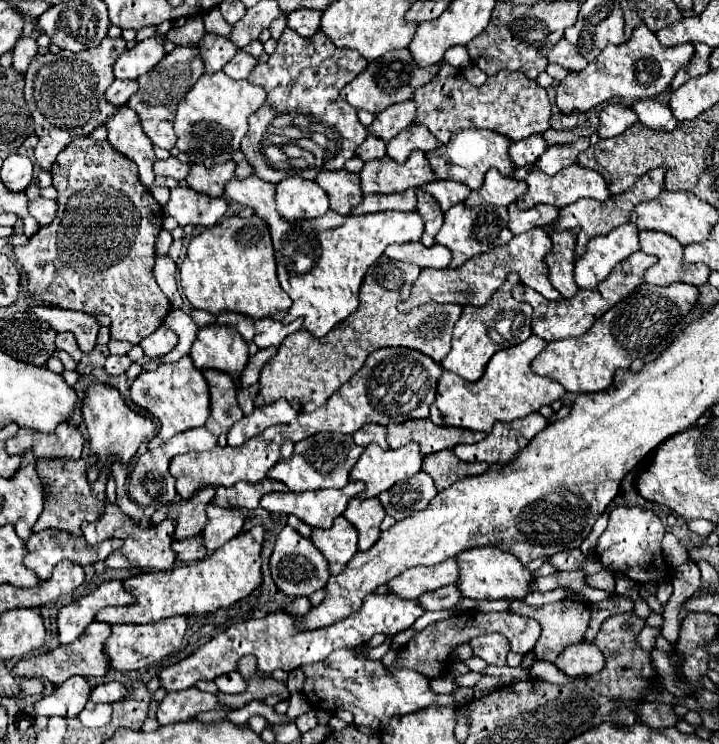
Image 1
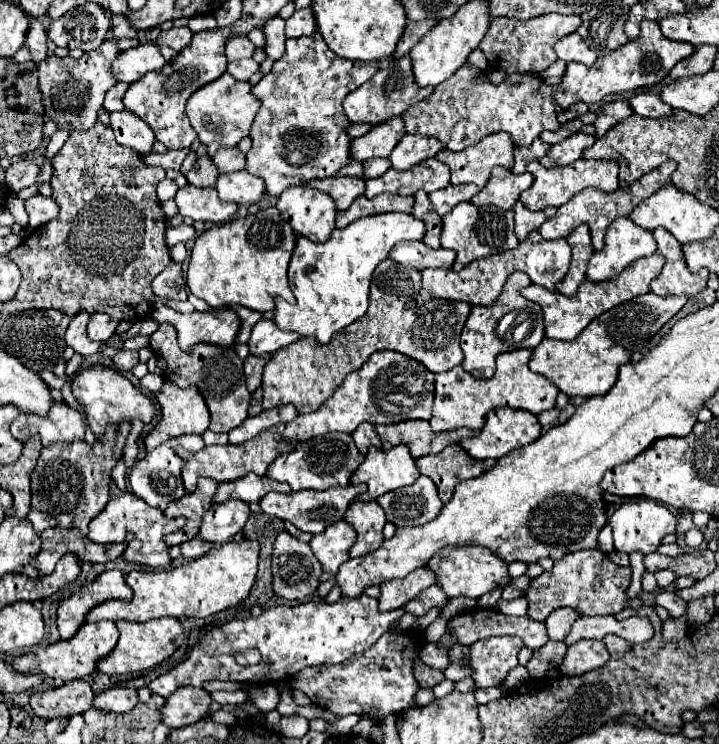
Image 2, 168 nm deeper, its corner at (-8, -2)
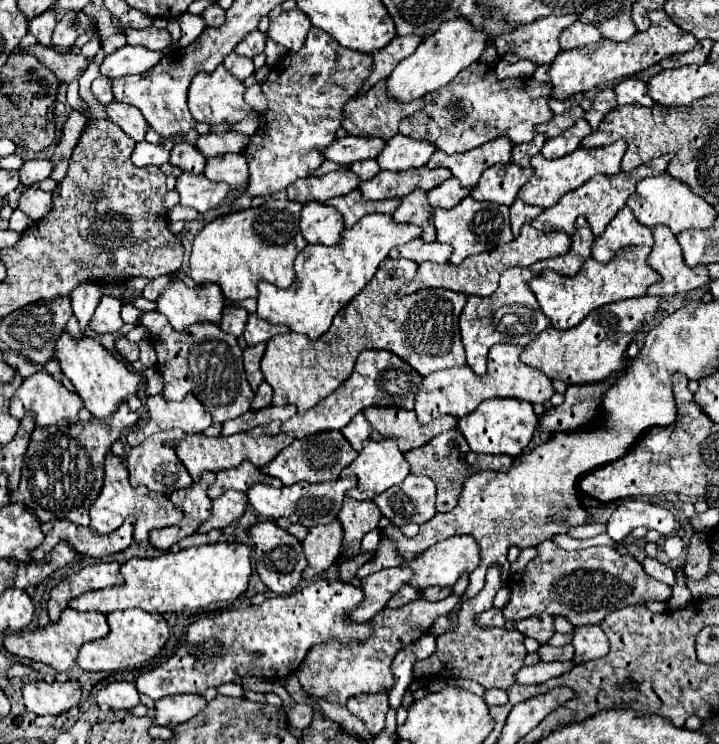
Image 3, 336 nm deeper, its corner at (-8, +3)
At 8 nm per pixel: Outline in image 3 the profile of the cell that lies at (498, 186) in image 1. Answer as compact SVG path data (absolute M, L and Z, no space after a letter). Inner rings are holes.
M495 164L487 168L479 184L471 190L475 200L487 200L495 204L507 204L517 198L519 188L533 176L533 168L519 168L517 164Z

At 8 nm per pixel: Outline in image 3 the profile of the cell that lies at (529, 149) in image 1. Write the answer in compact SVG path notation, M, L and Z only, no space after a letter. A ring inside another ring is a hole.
M537 134L531 142L525 142L525 144L517 144L513 146L513 162L521 168L529 168L529 160L541 152L543 144L545 144L547 136L545 134Z

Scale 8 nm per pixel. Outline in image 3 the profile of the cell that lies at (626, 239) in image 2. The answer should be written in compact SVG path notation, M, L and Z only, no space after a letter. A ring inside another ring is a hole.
M625 206L621 208L615 218L609 222L605 232L595 238L591 256L601 262L609 264L615 254L625 246L653 246L653 234L651 228L645 228L639 224L633 216L633 212Z

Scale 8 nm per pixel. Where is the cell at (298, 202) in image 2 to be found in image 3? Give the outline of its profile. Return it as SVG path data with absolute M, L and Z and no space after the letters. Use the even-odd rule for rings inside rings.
M307 202L301 210L301 234L309 244L335 244L341 240L341 214L321 202Z

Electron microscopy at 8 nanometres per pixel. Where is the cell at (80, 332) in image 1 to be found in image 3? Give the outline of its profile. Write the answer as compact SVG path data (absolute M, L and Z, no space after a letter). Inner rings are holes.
M103 296L89 326L93 332L97 334L117 334L119 328L123 326L123 320L119 316L121 312L121 298L115 298L115 296Z

